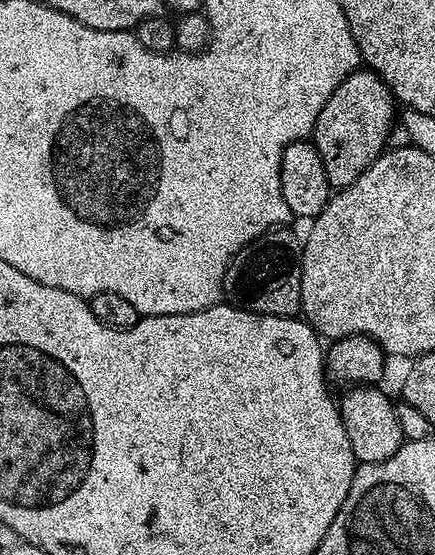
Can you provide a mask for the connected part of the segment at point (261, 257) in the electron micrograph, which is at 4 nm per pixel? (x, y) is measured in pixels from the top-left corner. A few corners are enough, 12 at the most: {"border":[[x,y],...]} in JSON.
{"border":[[276,227],[223,280],[226,300],[274,317],[302,310],[303,241]]}

